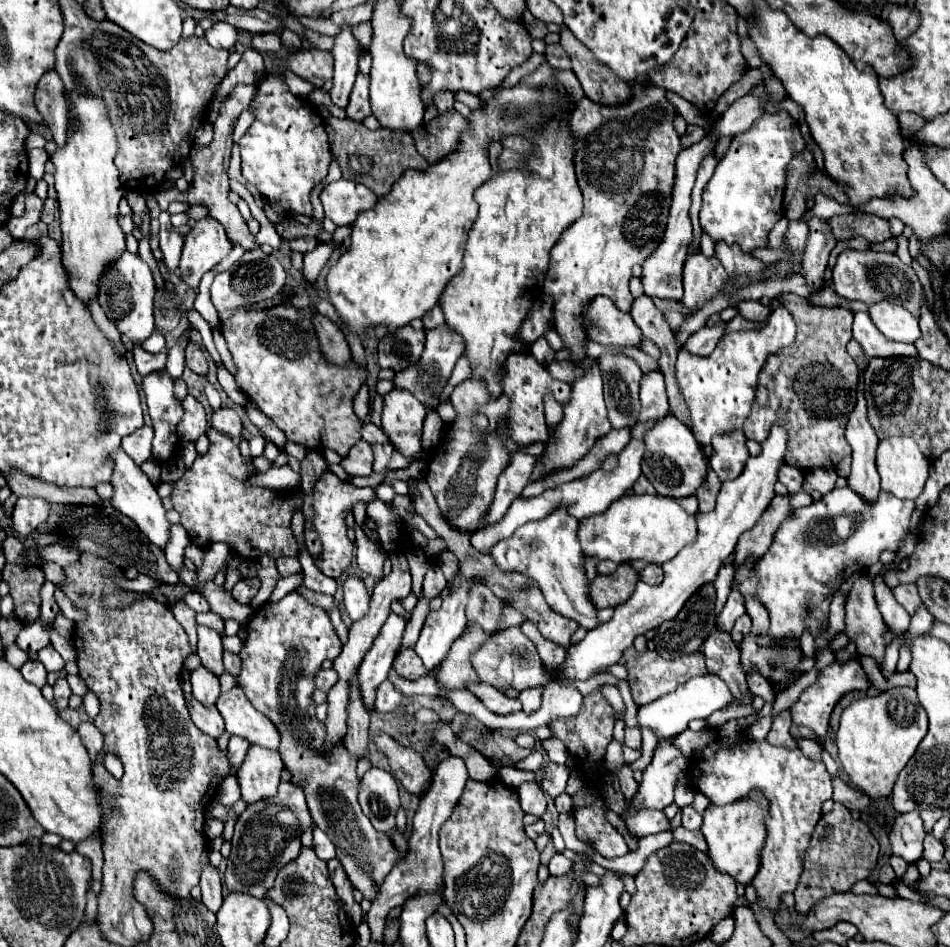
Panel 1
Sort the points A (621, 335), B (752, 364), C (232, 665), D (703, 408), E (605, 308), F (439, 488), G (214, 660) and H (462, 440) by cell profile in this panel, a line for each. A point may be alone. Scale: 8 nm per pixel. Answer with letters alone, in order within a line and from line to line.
A E
B D
C
F H
G

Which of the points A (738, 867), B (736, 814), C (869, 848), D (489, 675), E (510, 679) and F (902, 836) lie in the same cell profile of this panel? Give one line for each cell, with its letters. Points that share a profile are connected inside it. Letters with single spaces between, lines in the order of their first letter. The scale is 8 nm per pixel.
A B
C
D E
F

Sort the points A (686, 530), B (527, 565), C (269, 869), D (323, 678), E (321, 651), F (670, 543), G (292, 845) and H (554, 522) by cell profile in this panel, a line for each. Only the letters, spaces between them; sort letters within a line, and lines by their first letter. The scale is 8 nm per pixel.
A F
B H
C G
D
E

